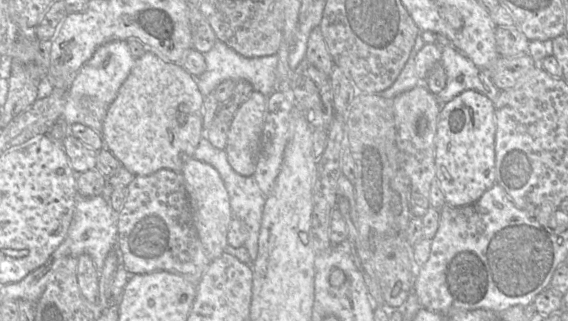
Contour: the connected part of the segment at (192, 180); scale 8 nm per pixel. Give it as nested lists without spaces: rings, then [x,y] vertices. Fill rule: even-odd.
[[[193,157],[185,158],[181,174],[184,178],[192,219],[199,239],[210,260],[217,259],[225,252],[228,245],[227,234],[233,218],[225,184],[213,166]]]

